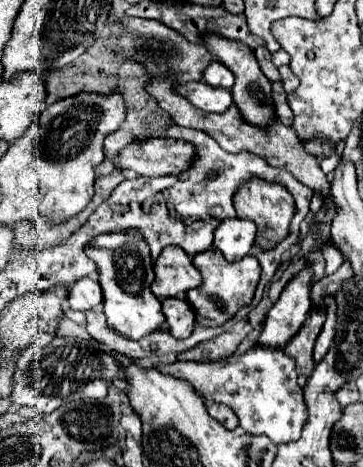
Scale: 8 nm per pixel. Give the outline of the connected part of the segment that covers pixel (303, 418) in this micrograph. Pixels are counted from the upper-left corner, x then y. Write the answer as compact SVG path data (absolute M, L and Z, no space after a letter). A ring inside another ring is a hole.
M255 344L241 356L231 354L209 362L157 364L155 368L165 374L189 380L205 398L205 402L221 402L229 406L237 414L239 426L247 434L267 436L275 444L297 440L307 422L307 406L303 400L303 390L297 384L295 360L281 348L265 348Z

